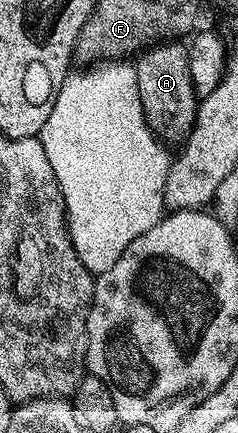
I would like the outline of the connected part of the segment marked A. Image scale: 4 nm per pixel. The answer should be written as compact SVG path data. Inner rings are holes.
M173 39L167 43L145 48L134 61L136 78L138 79L138 95L142 99L142 111L146 115L146 123L151 127L157 138L165 143L173 143L172 141L183 142L191 133L196 122L198 94L196 88L192 85L189 52L190 49L187 44Z

